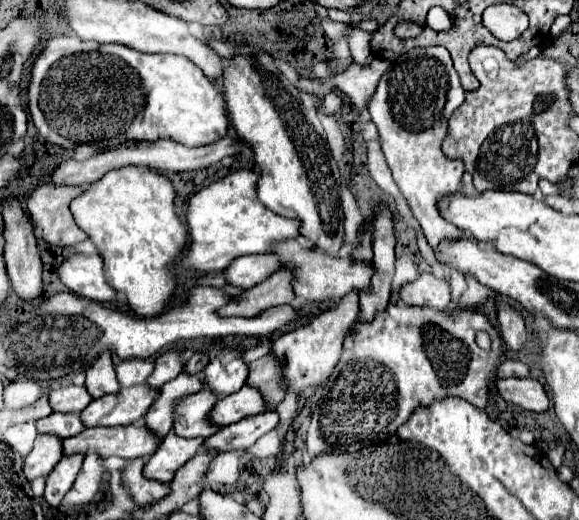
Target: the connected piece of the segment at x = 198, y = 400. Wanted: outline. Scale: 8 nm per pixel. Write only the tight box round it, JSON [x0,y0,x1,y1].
[174,389,218,437]

